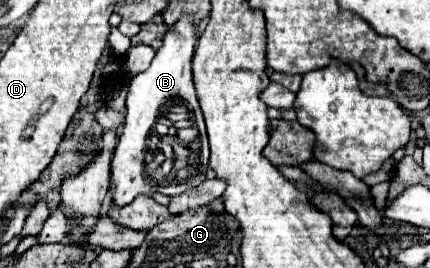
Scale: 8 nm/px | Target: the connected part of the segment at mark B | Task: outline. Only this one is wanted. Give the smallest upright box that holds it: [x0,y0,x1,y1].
[111,16,201,206]

